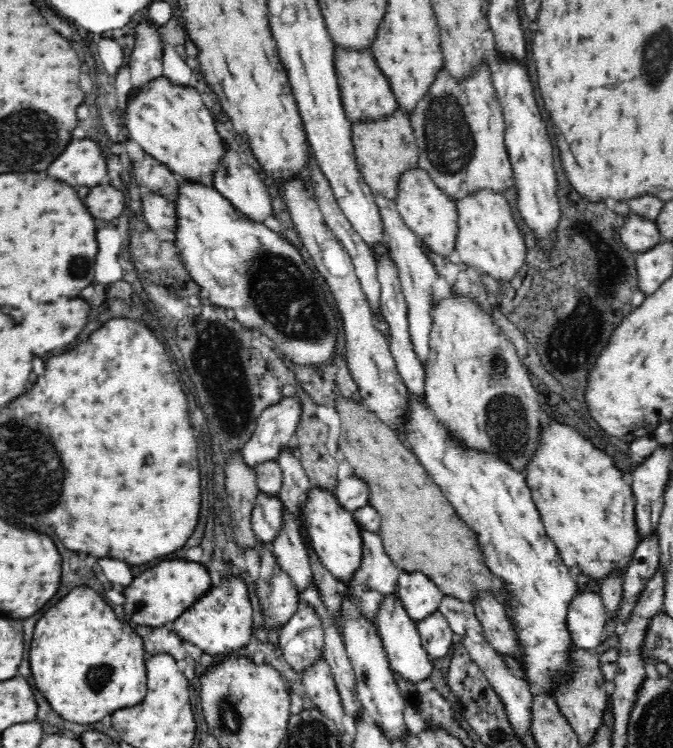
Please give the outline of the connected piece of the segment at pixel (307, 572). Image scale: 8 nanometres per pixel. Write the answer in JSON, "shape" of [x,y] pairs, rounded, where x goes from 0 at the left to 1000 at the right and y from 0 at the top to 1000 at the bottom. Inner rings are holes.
{"shape":[[[423,682],[419,684],[421,706],[410,722],[398,727],[401,737],[407,739],[413,755],[419,763],[429,767],[444,790],[464,783],[465,765],[462,751],[443,710],[443,699],[437,691]]]}

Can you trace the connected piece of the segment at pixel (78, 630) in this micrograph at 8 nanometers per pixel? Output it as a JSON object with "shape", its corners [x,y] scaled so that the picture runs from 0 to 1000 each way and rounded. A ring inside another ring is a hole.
{"shape":[[[119,783],[95,797],[80,813],[74,813],[62,829],[56,829],[48,866],[45,888],[56,922],[68,930],[74,944],[104,965],[137,968],[149,965],[155,957],[172,949],[208,941],[217,930],[217,890],[214,890],[214,860],[190,834],[184,834],[169,816],[155,805],[155,799],[137,786]]]}

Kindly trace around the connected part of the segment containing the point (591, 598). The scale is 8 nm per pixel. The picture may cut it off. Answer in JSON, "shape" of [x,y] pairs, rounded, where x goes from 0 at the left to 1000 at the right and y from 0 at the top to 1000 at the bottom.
{"shape":[[[865,789],[848,803],[841,821],[847,853],[859,868],[886,866],[896,856],[902,818],[884,789]]]}

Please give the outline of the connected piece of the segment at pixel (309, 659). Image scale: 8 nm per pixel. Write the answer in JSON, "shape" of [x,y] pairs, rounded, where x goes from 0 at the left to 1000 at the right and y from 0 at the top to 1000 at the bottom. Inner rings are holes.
{"shape":[[[444,803],[437,824],[413,846],[422,880],[446,905],[458,890],[478,878],[481,838],[464,809]]]}

